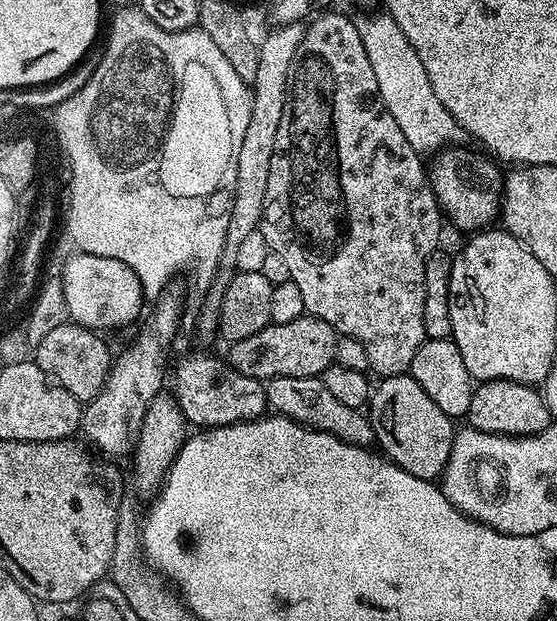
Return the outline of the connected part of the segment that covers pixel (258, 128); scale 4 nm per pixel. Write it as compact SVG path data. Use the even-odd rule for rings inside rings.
M298 22L282 23L270 29L259 42L259 70L251 83L253 103L251 121L247 124L247 133L243 136L243 145L239 148L239 164L235 166L233 181L233 203L231 204L231 224L227 224L227 240L223 248L220 269L213 275L209 295L197 314L197 330L203 337L209 338L218 333L217 321L221 311L223 292L234 276L235 252L239 252L239 243L251 236L261 225L263 200L267 196L267 179L271 173L271 156L275 156L275 136L279 132L279 120L283 120L285 95L289 92L289 72L293 69L293 58L305 34L305 26Z

